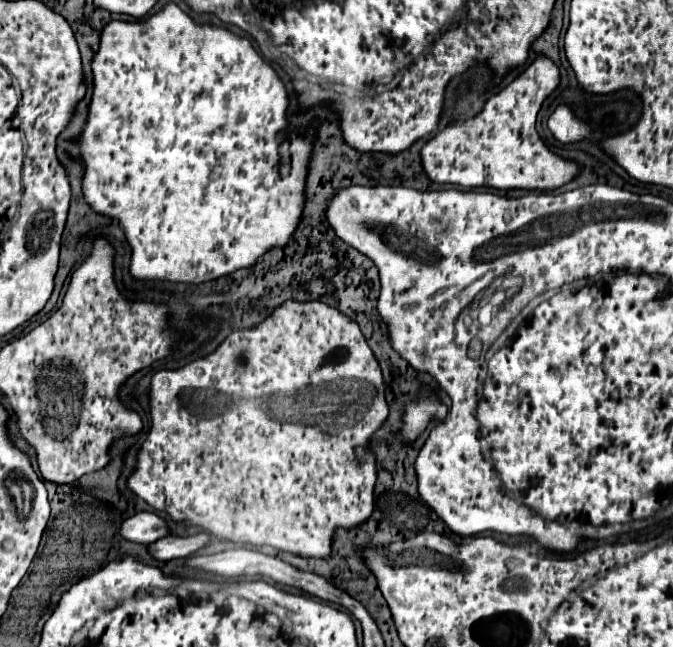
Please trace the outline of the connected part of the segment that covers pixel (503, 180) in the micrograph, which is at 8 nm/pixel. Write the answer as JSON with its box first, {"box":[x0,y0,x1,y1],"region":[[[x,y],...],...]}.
{"box":[422,55,580,190],"region":[[[540,55],[508,86],[492,94],[476,116],[450,122],[442,132],[432,136],[422,152],[422,168],[426,176],[436,184],[458,184],[464,188],[498,188],[498,190],[556,190],[572,182],[580,174],[580,164],[576,160],[554,154],[536,132],[536,116],[548,94],[560,86],[560,70],[550,58]]]}

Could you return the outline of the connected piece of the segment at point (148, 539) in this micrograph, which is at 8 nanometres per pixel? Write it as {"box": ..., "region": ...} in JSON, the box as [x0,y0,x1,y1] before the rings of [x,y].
{"box":[120,512,168,544],"region":[[[138,512],[130,518],[126,518],[120,526],[120,534],[128,542],[138,542],[138,544],[152,544],[158,538],[168,534],[166,522],[156,516],[154,512]]]}

